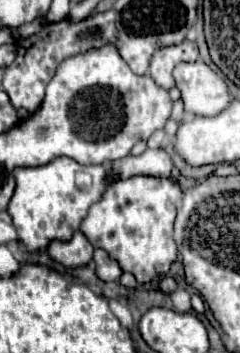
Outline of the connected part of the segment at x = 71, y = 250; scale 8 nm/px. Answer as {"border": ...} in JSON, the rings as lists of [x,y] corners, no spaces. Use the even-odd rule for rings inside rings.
{"border":[[[76,231],[74,237],[72,237],[70,241],[66,241],[66,243],[54,241],[54,243],[50,243],[50,247],[48,247],[48,255],[50,255],[54,261],[62,263],[64,267],[72,267],[72,269],[88,265],[88,263],[92,261],[92,253],[94,253],[94,247],[92,247],[90,241],[82,235],[82,231]]]}

